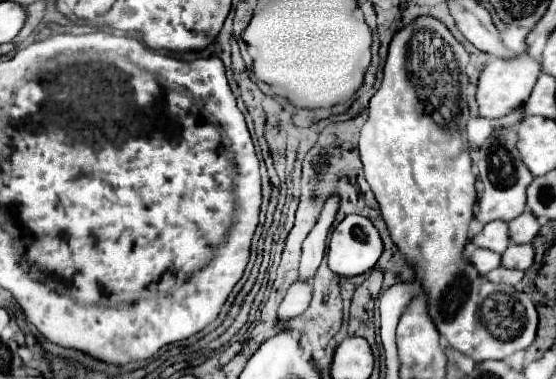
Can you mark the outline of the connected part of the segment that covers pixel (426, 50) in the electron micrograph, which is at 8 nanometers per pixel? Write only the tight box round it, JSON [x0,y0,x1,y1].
[360,17,538,363]

